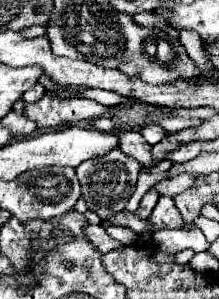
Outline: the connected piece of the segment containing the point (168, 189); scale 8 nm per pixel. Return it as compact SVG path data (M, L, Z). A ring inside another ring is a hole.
M180 174L176 178L166 178L162 182L158 182L154 186L154 190L160 194L160 196L176 196L188 188L192 188L196 184L196 178L192 174Z

